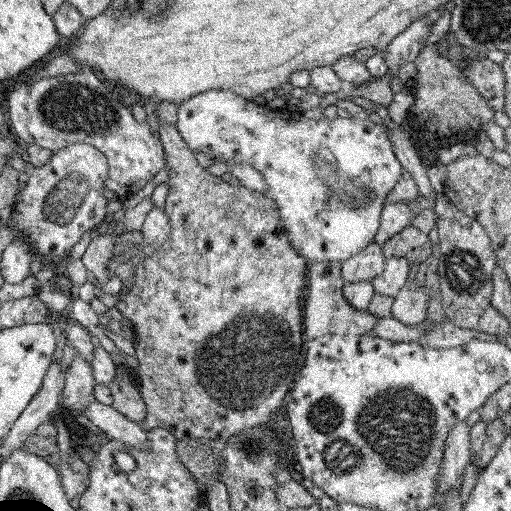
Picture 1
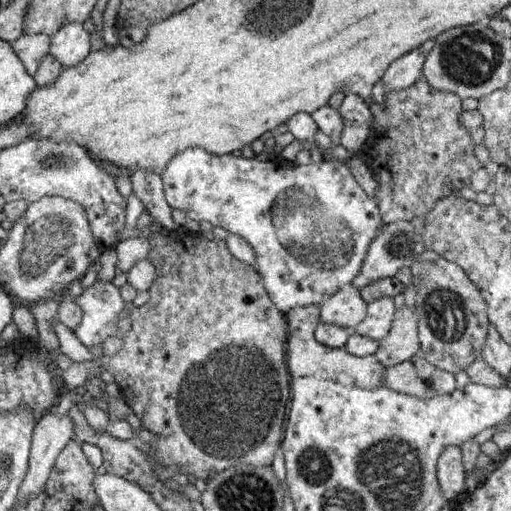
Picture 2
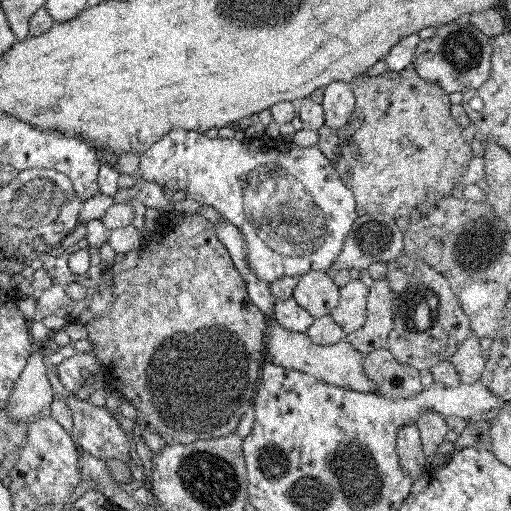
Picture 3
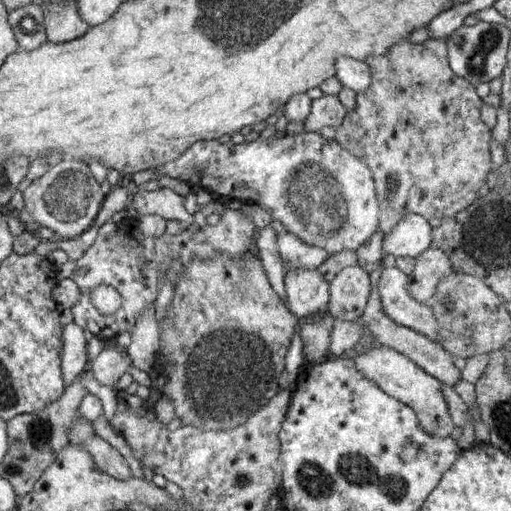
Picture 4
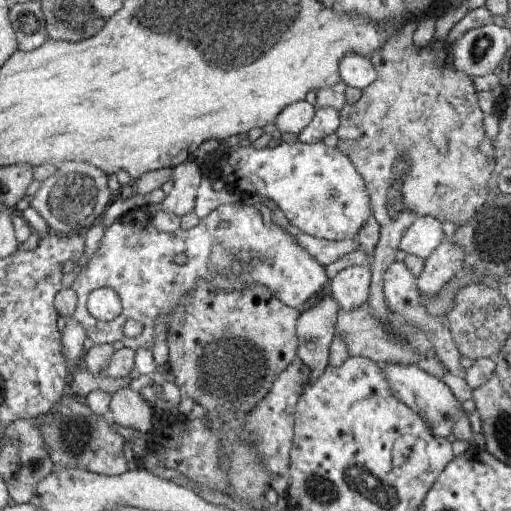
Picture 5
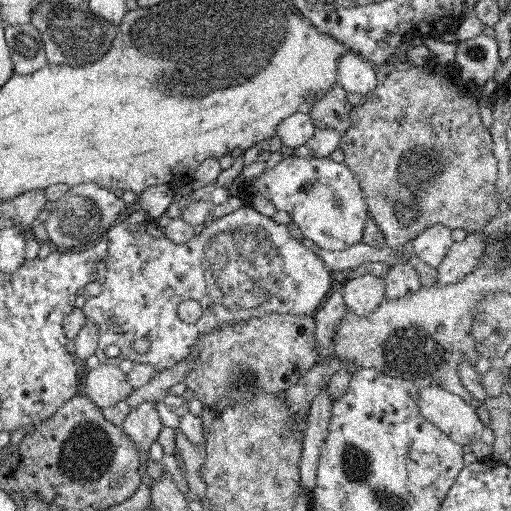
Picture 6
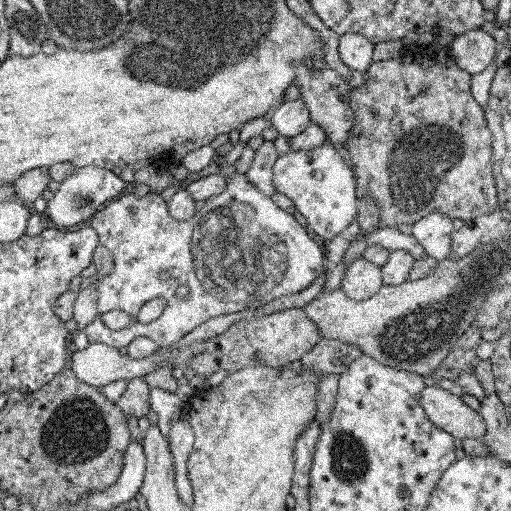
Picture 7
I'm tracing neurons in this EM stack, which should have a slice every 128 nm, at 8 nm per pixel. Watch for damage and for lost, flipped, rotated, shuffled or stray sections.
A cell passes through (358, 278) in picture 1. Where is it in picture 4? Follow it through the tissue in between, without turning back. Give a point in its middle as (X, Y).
(350, 293)

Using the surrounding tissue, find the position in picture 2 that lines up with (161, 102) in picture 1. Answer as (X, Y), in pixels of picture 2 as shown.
(139, 159)

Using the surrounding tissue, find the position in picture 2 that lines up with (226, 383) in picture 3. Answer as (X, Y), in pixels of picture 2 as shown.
(260, 399)

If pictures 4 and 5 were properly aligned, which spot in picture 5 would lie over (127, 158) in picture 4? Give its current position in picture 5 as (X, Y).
(132, 161)

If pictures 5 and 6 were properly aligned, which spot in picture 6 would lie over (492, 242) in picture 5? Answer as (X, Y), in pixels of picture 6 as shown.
(497, 250)

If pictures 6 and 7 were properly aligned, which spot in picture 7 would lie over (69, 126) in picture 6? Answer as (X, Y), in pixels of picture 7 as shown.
(68, 105)

